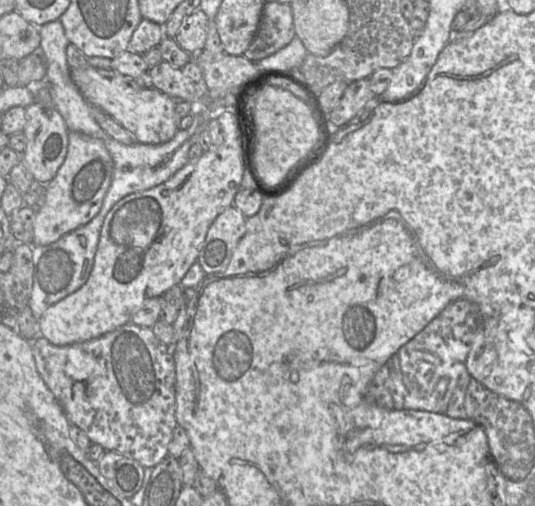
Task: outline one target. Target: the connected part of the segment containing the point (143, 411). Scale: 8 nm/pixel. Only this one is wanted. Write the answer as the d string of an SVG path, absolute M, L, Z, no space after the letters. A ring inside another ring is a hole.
M127 323L116 330L106 333L98 338L81 342L73 343L64 346L57 346L50 343L45 337L38 336L31 342L31 348L36 364L36 368L44 380L47 387L54 394L56 399L64 409L70 423L82 429L91 443L97 443L103 447L105 451L117 452L125 457L133 458L143 467L155 467L161 462L168 453L168 445L172 439L172 434L175 427L178 425L176 419L176 370L175 361L172 354L172 346L167 346L162 343L154 334L152 327L141 327L133 323Z

